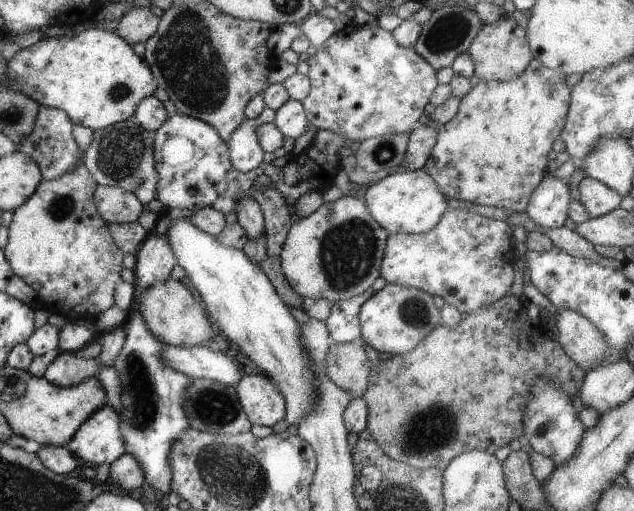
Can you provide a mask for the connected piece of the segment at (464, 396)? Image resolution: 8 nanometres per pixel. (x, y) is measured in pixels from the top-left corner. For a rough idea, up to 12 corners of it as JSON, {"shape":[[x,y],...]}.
{"shape":[[510,292],[368,376],[383,452],[444,471],[586,373]]}

